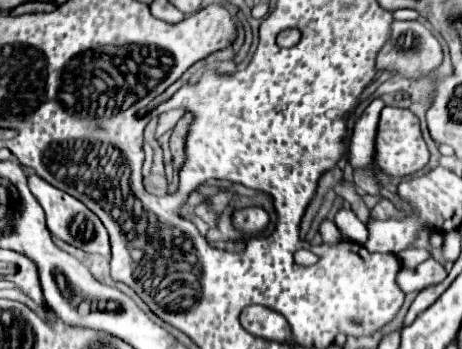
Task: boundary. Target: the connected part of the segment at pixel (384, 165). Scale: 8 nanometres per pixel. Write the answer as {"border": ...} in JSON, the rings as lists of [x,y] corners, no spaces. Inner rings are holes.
{"border":[[[386,106],[380,114],[378,124],[378,136],[376,136],[376,166],[380,172],[390,176],[408,176],[414,174],[426,166],[430,154],[424,144],[422,132],[420,132],[420,120],[404,108]]]}

